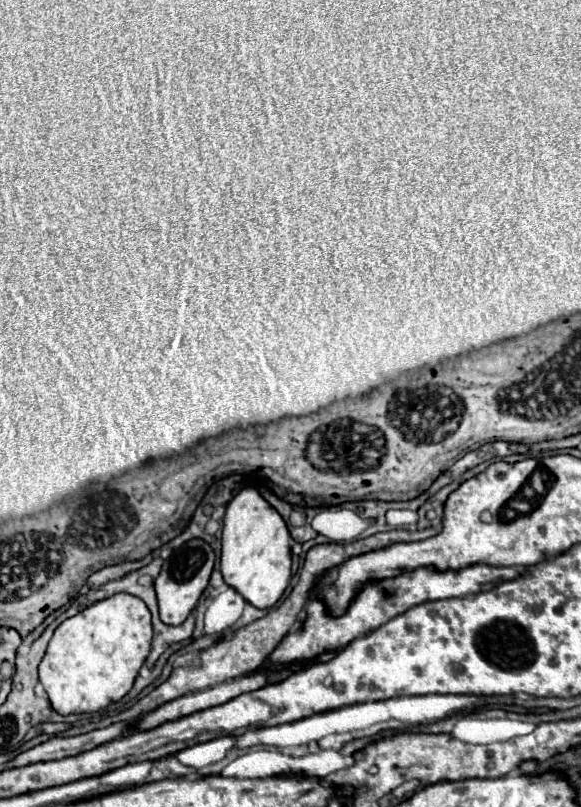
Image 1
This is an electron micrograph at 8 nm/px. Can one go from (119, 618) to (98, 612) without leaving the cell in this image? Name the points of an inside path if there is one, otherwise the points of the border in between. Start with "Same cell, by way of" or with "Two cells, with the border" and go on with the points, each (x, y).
Same cell, by way of (109, 612)

